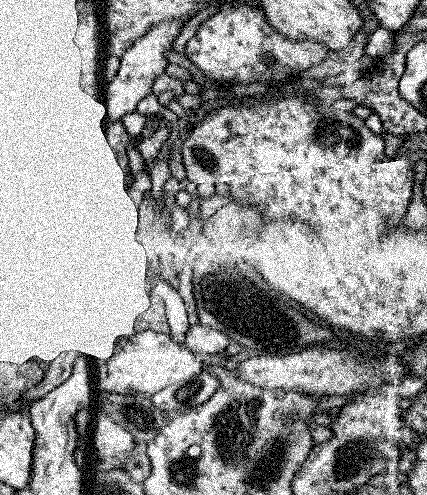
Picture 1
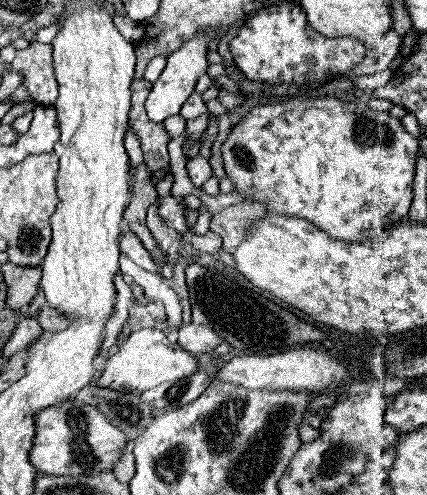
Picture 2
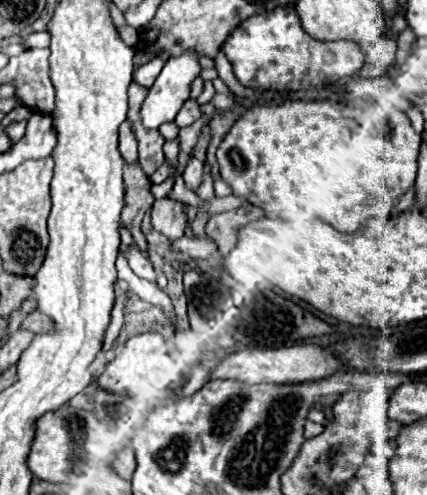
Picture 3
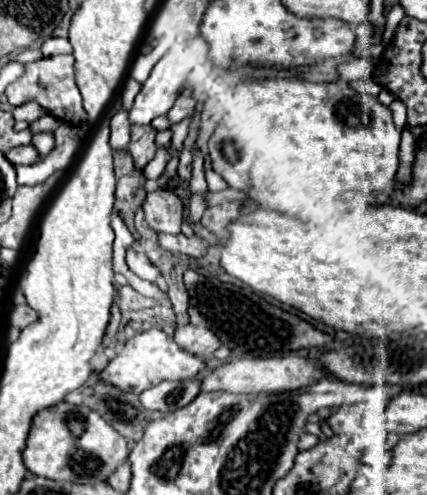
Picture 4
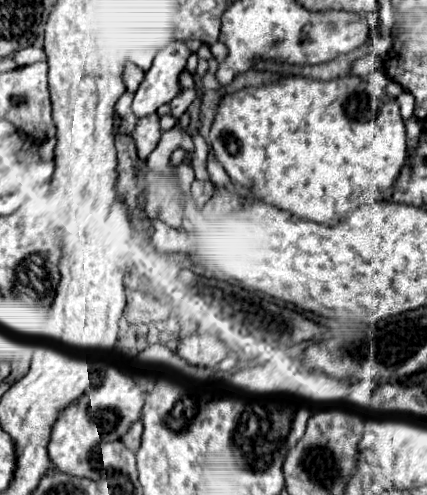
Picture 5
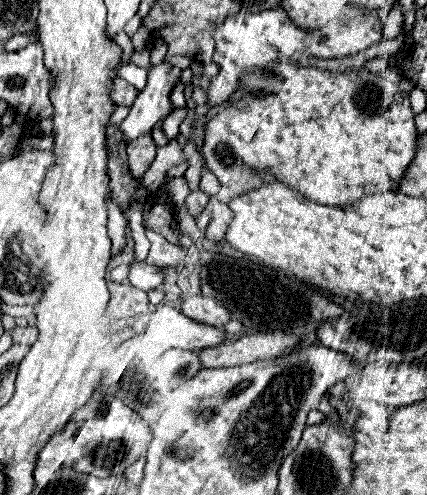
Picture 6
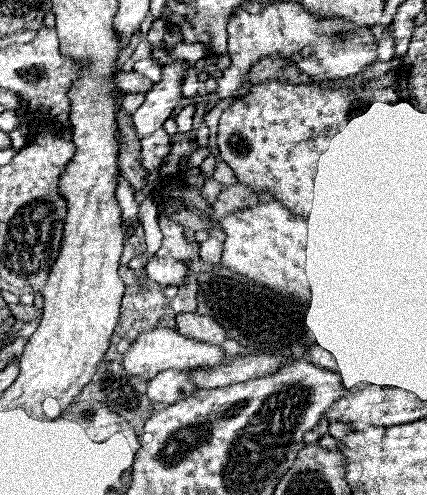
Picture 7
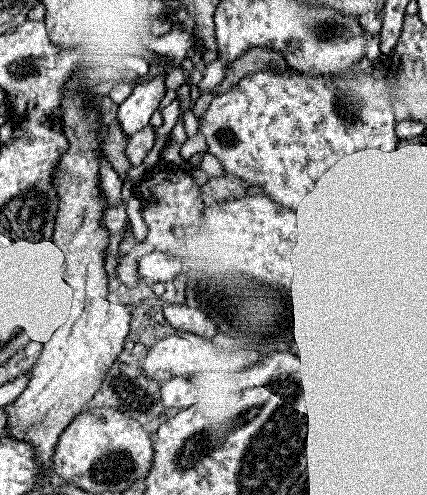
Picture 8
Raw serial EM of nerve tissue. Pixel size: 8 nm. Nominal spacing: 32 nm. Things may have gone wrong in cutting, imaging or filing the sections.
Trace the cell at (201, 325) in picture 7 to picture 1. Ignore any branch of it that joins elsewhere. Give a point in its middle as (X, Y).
(201, 340)

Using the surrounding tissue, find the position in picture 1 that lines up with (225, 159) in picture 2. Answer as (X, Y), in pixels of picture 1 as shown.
(184, 158)

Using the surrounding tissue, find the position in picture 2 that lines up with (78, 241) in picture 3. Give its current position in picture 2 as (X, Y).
(82, 235)

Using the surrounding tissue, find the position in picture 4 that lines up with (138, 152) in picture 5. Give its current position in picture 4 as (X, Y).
(133, 162)

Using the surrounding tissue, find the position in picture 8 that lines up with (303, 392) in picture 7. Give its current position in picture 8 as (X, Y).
(291, 386)

